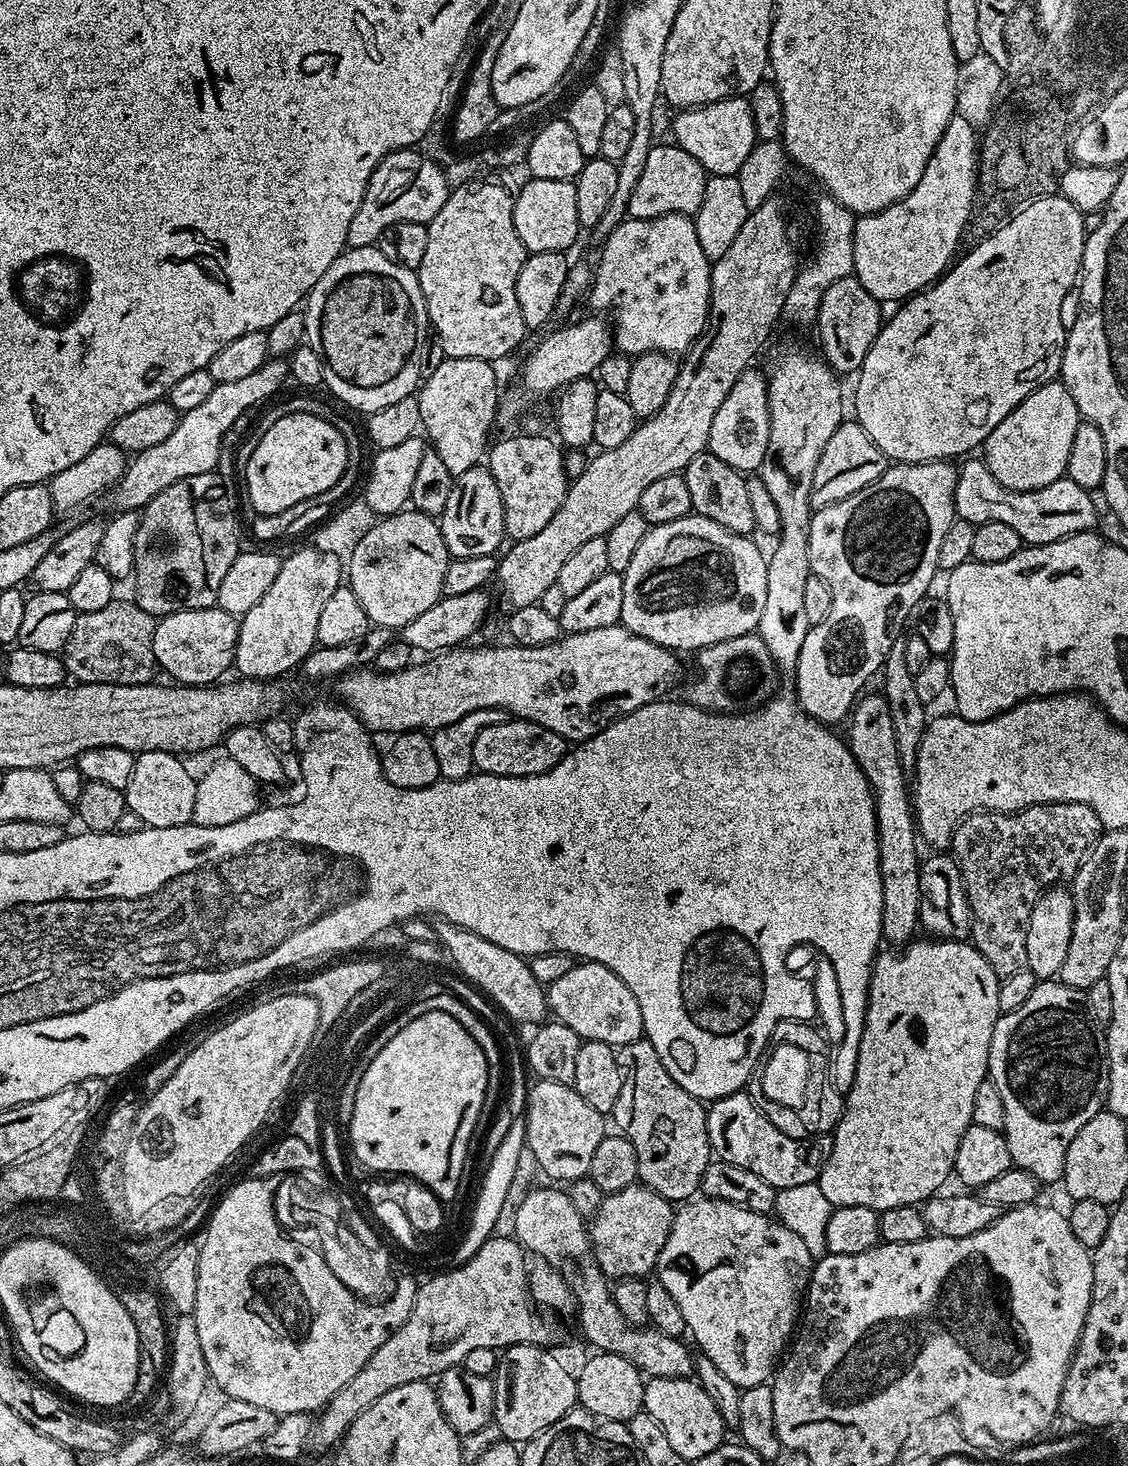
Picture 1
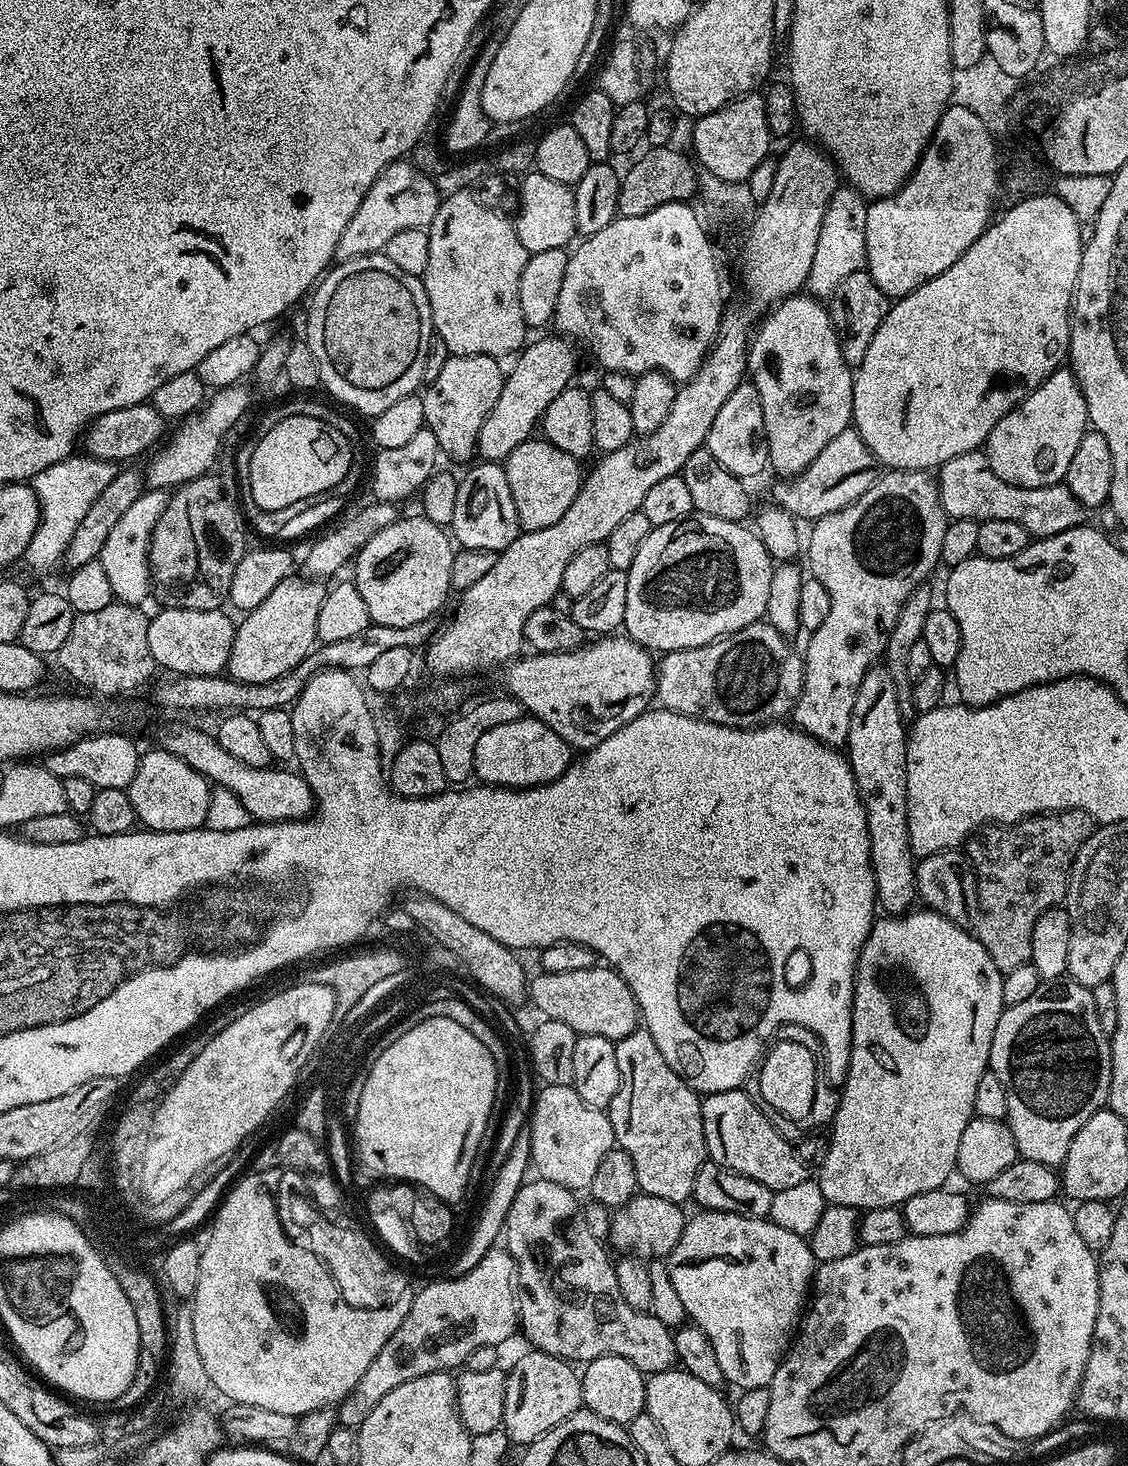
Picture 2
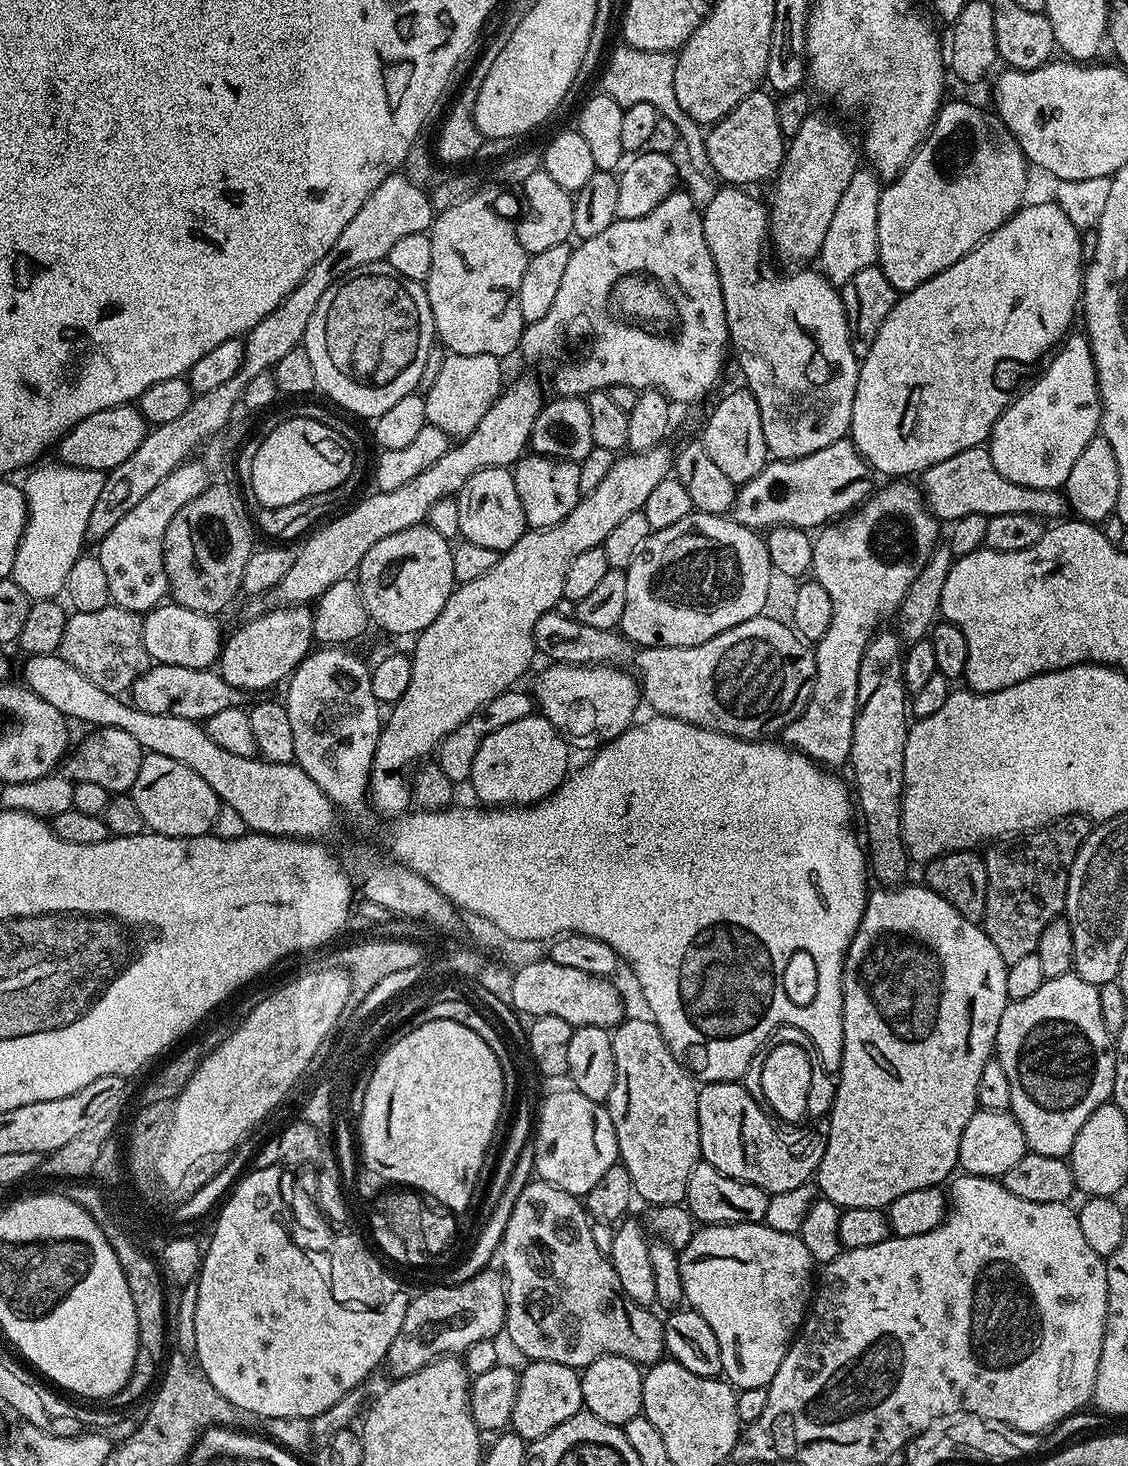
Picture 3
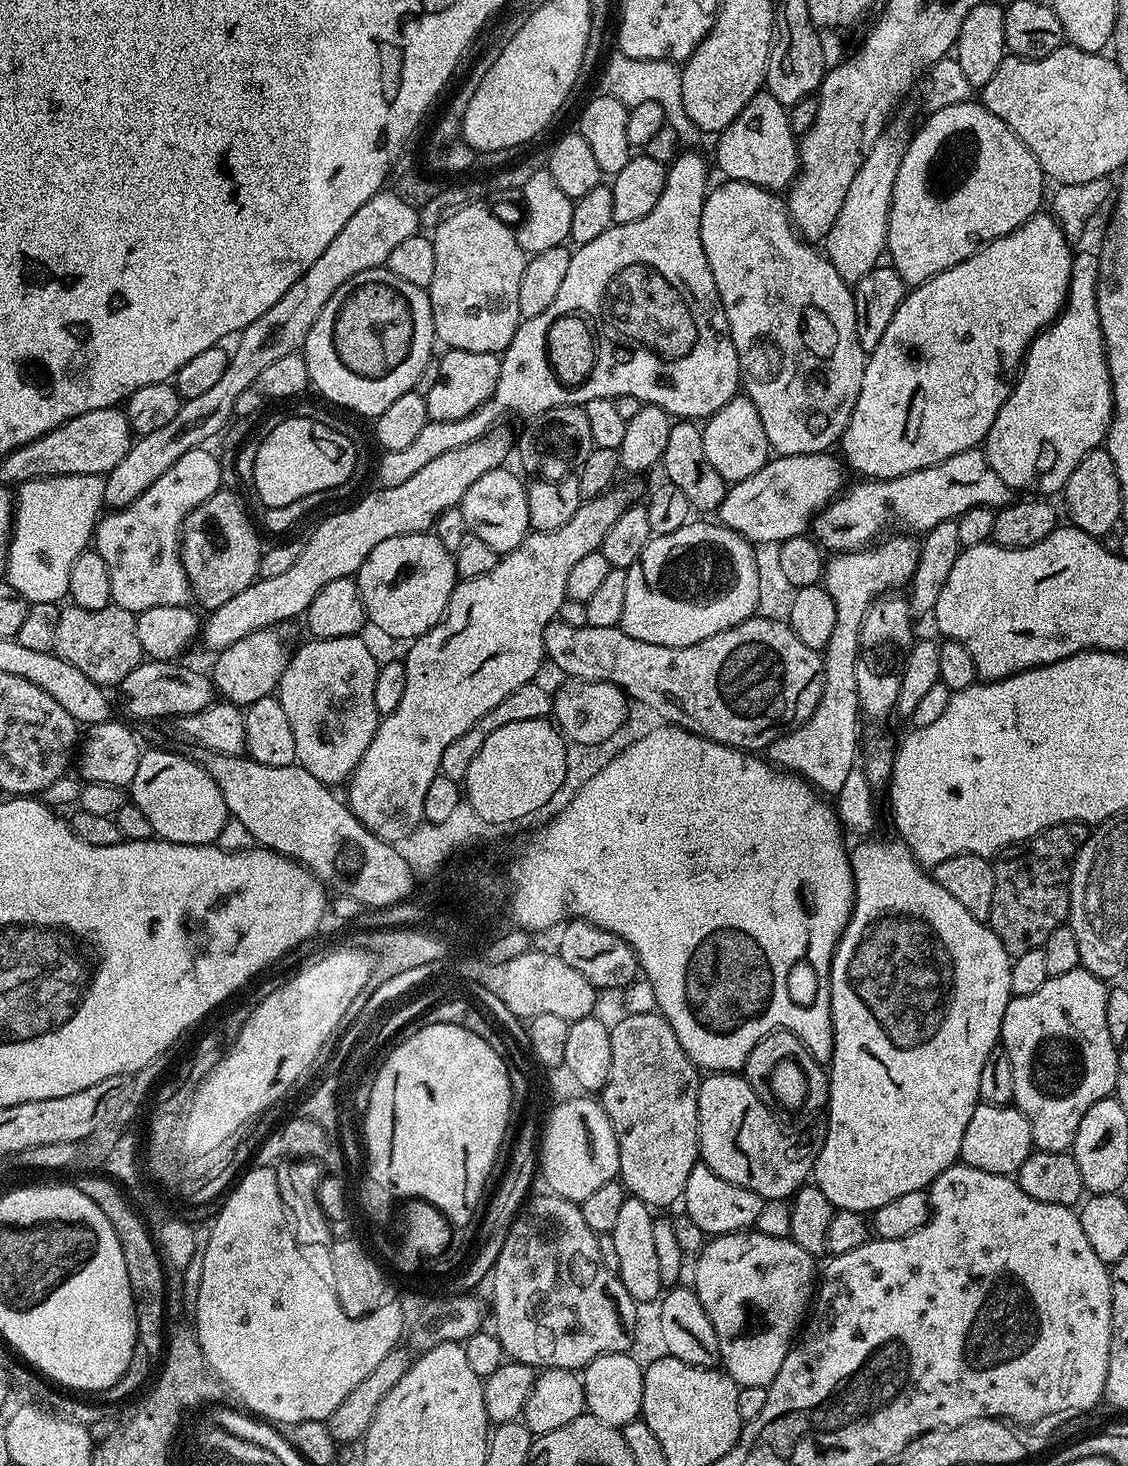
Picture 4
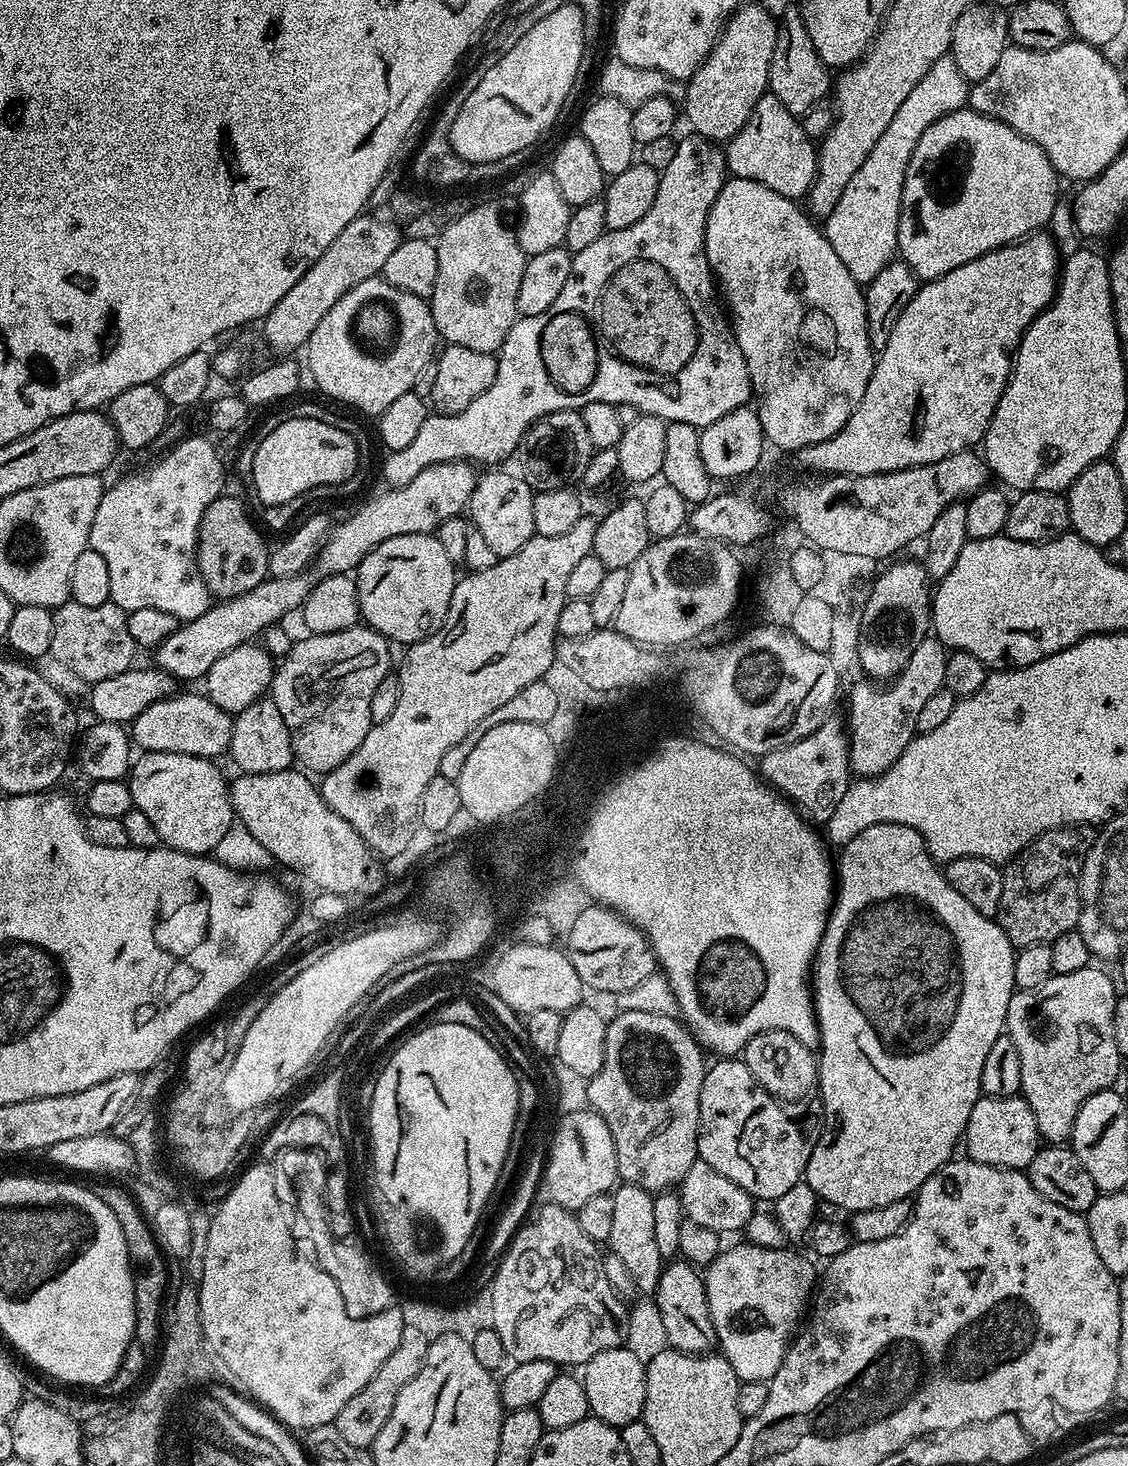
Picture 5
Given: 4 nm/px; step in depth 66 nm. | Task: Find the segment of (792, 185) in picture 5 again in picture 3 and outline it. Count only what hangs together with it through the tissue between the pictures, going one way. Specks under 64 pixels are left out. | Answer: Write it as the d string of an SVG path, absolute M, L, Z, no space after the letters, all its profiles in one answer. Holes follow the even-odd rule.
M764 90L751 92L730 114L707 129L705 142L712 171L724 179L721 181L725 185L752 186L748 184L771 181L780 170L786 147L786 138L782 130L778 130L776 100Z

